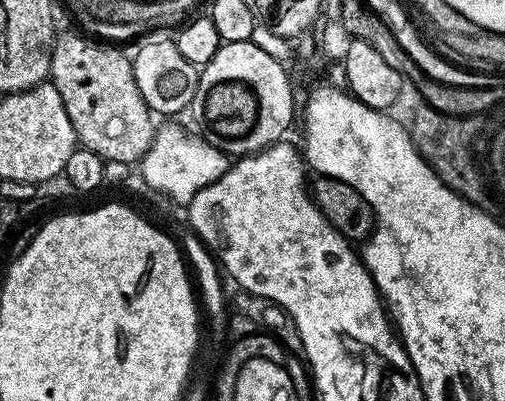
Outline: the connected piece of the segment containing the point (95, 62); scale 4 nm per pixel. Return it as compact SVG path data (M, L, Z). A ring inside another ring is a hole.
M60 32L56 36L49 78L50 84L55 85L61 95L61 103L65 103L69 123L73 123L75 140L82 148L103 158L104 162L142 162L153 143L157 125L151 122L151 108L145 103L141 91L137 91L132 58L128 54L126 57L119 50L122 48L114 44L100 43L79 33Z

